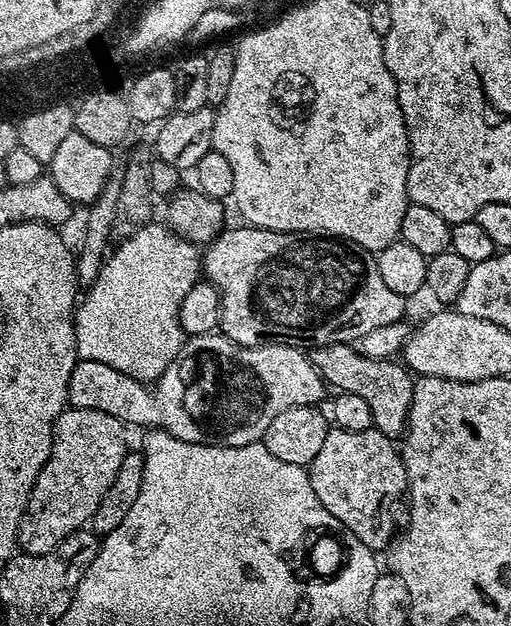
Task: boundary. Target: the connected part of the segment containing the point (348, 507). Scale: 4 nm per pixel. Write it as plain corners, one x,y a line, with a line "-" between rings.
332,426
317,457
309,464
309,474
317,501
321,501
361,545
376,553
390,548
397,531
395,506
407,491
407,470
396,440
376,431
374,426
361,433
349,433
349,429

